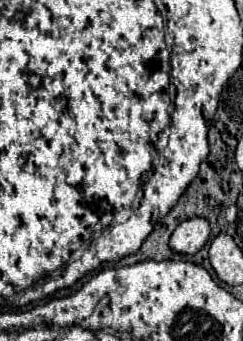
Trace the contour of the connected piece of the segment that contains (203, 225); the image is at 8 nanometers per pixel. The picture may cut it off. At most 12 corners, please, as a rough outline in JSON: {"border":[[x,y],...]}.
{"border":[[205,218],[181,222],[169,240],[179,254],[199,252],[209,238]]}

